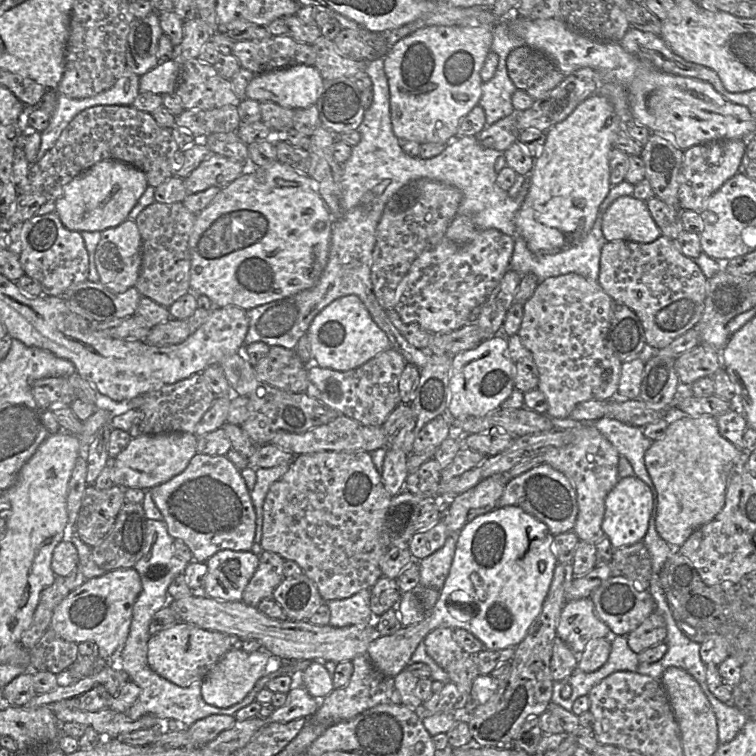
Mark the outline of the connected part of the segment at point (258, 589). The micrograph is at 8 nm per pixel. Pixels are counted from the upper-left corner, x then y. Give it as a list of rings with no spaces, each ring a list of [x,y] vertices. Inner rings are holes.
[[[263,551],[259,565],[246,586],[242,602],[253,607],[267,598],[272,598],[275,588],[284,579],[284,559],[277,553]]]

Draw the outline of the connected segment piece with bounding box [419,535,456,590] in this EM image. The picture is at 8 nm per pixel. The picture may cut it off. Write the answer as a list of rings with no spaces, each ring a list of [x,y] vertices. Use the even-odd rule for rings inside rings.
[[[449,535],[444,545],[419,561],[419,586],[441,590],[449,574],[456,548],[456,535]]]

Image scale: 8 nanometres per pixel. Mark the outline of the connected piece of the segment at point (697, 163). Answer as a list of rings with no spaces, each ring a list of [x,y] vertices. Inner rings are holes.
[[[746,138],[711,141],[684,150],[678,193],[680,210],[693,210],[701,214],[710,196],[738,173],[745,151]]]

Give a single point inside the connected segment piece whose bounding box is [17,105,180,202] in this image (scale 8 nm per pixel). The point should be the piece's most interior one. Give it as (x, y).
(107, 132)

